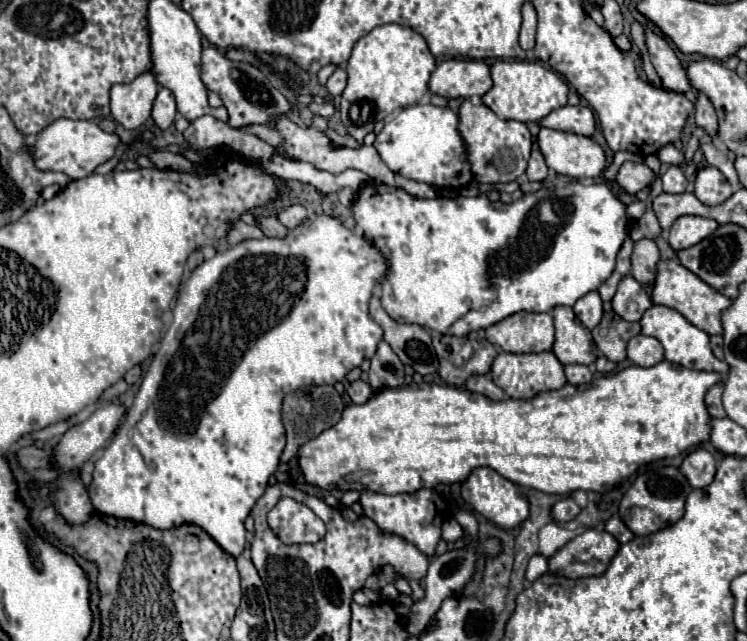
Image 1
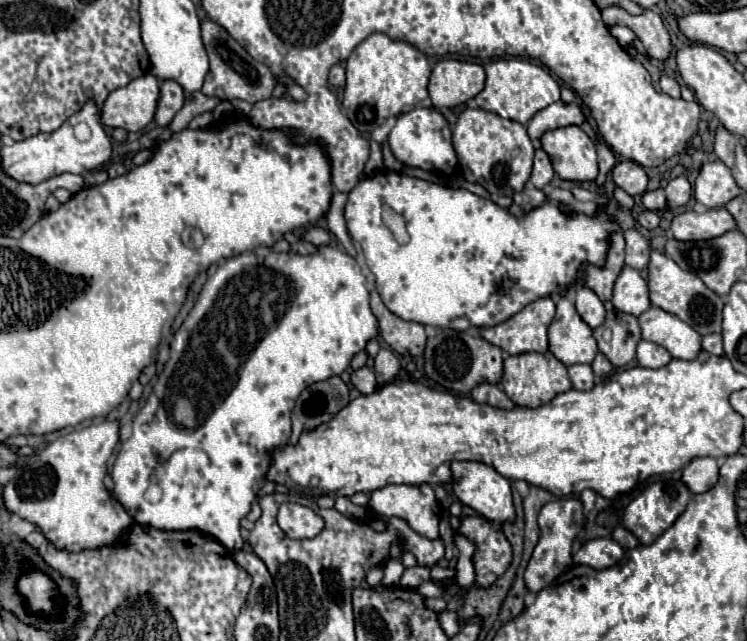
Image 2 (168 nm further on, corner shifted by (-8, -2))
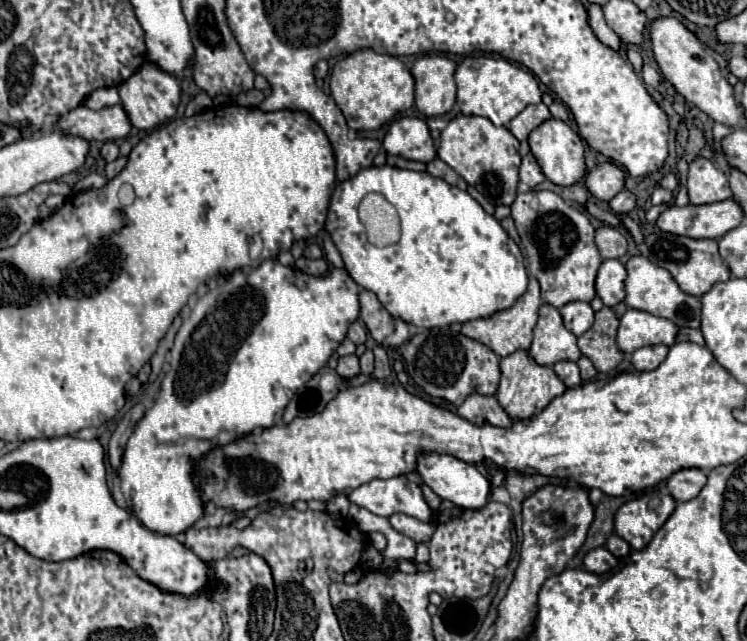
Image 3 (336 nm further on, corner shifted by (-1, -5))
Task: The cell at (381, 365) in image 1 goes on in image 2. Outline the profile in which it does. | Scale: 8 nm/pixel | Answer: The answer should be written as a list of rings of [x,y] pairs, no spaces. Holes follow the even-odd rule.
[[[382,347],[382,349],[378,351],[376,359],[374,359],[374,371],[376,371],[376,381],[378,381],[380,385],[384,385],[384,383],[392,381],[392,379],[398,375],[400,363],[398,363],[398,359],[394,357],[394,353],[392,353],[390,349]]]

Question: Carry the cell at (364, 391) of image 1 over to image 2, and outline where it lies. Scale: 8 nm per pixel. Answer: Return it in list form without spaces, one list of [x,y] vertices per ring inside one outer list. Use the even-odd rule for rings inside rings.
[[[360,367],[360,369],[356,369],[356,371],[352,371],[352,375],[350,375],[350,381],[352,381],[352,385],[360,391],[360,393],[374,393],[374,389],[376,389],[376,379],[374,379],[374,371],[370,369],[370,367]]]

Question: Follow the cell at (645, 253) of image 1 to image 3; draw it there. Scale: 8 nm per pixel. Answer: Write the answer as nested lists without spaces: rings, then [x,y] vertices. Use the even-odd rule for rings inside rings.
[[[603,226],[597,230],[597,248],[603,258],[621,258],[627,254],[627,240],[619,230]]]

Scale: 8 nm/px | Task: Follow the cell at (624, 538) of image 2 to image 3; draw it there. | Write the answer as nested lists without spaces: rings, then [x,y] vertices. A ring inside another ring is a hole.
[[[611,534],[611,536],[607,538],[605,548],[607,548],[607,550],[613,554],[613,556],[617,556],[617,558],[623,558],[623,556],[627,556],[627,554],[631,552],[629,544],[627,544],[623,538],[619,538],[617,534]]]

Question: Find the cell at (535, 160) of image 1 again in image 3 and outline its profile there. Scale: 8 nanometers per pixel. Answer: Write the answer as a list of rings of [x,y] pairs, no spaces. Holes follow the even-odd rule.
[[[529,152],[523,156],[523,162],[521,162],[521,168],[519,168],[519,178],[529,186],[529,188],[535,188],[537,184],[541,184],[545,180],[535,156]]]

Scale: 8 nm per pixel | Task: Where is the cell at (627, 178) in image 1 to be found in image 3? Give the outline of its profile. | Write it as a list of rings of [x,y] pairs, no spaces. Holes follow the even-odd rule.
[[[605,162],[605,164],[595,166],[585,176],[585,184],[593,196],[609,202],[613,196],[617,196],[621,190],[625,190],[625,174],[617,164]]]

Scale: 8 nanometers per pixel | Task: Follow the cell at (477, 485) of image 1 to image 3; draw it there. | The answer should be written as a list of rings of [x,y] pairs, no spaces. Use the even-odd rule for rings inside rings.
[[[425,454],[425,456],[417,458],[417,462],[419,462],[419,474],[425,480],[425,484],[435,494],[439,494],[443,500],[449,500],[463,510],[481,510],[489,502],[491,484],[473,464],[467,464],[467,462],[453,458],[453,456],[447,456],[447,454],[441,454],[441,456],[439,454]]]

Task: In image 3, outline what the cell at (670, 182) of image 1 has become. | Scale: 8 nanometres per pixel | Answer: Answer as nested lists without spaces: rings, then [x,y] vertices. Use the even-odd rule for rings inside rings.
[[[657,186],[657,188],[653,190],[653,194],[651,194],[651,202],[653,202],[653,204],[671,204],[671,202],[673,202],[673,192],[667,190],[667,188]]]

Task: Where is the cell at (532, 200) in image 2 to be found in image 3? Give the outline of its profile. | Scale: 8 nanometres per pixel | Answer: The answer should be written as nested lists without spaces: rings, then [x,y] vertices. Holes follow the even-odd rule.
[[[545,190],[519,192],[511,204],[511,216],[525,248],[529,274],[541,284],[541,298],[555,308],[573,300],[591,302],[597,296],[595,278],[603,258],[595,244],[595,228],[589,218],[577,206]]]

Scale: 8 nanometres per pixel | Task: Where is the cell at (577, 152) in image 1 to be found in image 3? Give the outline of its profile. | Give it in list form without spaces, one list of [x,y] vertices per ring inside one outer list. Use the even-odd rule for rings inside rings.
[[[551,118],[549,122],[543,122],[537,130],[533,130],[533,134],[529,134],[529,146],[533,156],[537,158],[543,174],[559,186],[573,186],[579,180],[585,178],[587,174],[587,166],[585,166],[585,148],[583,148],[583,140],[579,138],[577,132],[573,132],[573,128],[561,120]]]

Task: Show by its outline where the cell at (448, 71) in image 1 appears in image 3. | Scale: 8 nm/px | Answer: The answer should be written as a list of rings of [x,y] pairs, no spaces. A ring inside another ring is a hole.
[[[421,56],[411,74],[415,78],[415,106],[425,116],[447,114],[455,104],[457,64],[445,56]]]

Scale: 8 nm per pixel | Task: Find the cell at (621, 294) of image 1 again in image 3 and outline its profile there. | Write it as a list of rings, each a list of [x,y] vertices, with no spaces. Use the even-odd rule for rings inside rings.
[[[605,260],[597,274],[597,296],[605,306],[613,308],[625,300],[625,280],[627,270],[619,260]]]

